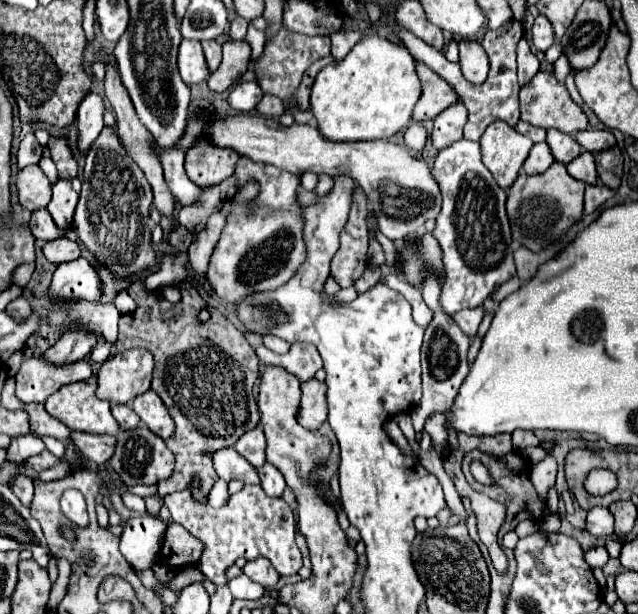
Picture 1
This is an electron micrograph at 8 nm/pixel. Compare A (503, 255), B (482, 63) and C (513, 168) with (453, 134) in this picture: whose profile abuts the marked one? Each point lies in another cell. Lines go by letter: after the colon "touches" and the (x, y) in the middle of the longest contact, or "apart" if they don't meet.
A: touches (450, 144)
B: apart
C: apart

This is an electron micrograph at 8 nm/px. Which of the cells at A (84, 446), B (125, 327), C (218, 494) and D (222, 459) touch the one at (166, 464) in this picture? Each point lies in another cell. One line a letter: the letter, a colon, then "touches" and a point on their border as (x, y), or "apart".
A: touches (114, 451)
B: touches (174, 464)
C: apart
D: apart

